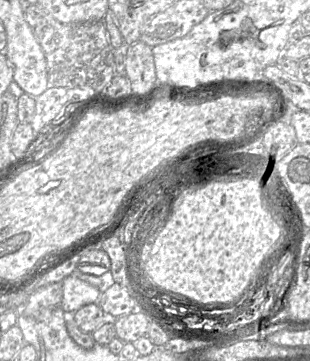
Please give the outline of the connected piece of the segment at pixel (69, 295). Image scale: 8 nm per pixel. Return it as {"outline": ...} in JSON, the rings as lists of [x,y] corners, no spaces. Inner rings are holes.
{"outline":[[[70,275],[62,281],[61,308],[67,315],[72,315],[82,306],[97,303],[99,297],[100,290],[77,275]]]}

